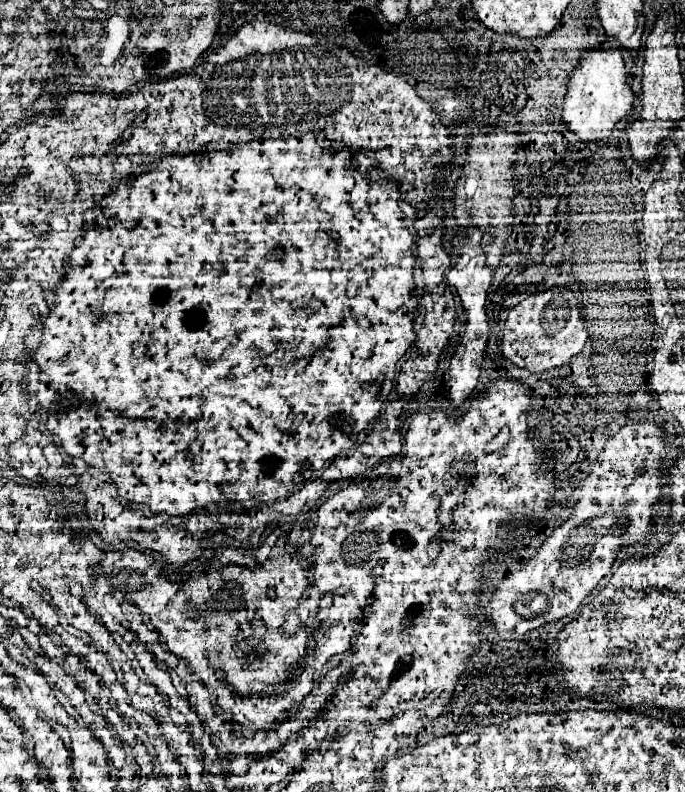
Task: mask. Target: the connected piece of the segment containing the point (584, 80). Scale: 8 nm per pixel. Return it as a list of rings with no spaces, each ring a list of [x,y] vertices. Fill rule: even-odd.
[[[586,49],[570,73],[566,87],[562,121],[566,121],[570,131],[574,131],[584,143],[608,141],[616,123],[632,111],[634,93],[628,83],[628,71],[620,49]]]

